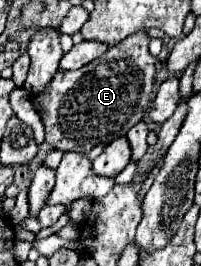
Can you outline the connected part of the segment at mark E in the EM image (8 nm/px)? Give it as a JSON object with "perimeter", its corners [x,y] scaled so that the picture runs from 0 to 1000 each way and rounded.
{"perimeter":[[[726,120],[537,180],[498,218],[358,271],[289,271],[239,338],[179,368],[229,481],[229,534],[308,571],[448,571],[488,541],[627,511],[746,406],[776,218],[746,211]]]}

